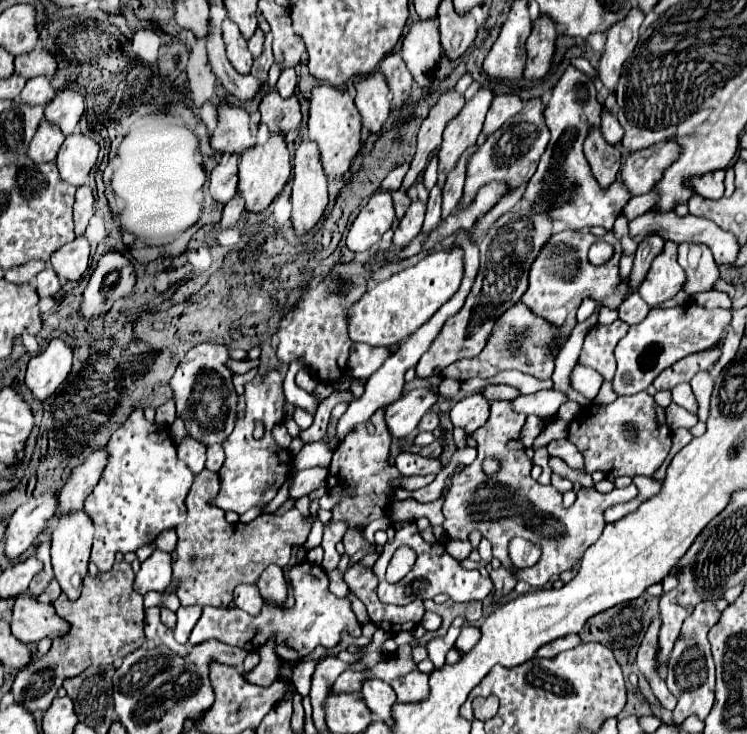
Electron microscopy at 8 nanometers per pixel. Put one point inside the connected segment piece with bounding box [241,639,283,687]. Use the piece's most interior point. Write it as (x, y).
(266, 672)

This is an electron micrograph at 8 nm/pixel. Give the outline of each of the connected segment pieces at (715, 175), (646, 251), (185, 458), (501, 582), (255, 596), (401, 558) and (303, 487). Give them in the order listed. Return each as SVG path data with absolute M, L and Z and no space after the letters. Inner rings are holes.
M723 169L711 171L707 175L693 177L691 187L695 187L695 191L707 199L719 199L723 197L723 177L725 177Z
M651 233L651 235L647 235L647 237L639 243L639 247L637 247L637 251L635 251L633 271L631 271L631 275L629 275L631 287L639 287L639 283L643 283L643 279L645 279L645 275L647 275L653 259L663 251L665 243L667 243L667 239L661 237L659 233Z
M185 437L181 445L177 447L177 455L191 469L193 475L199 475L199 471L203 471L205 467L205 445L203 443L191 437Z
M499 567L497 571L491 571L491 581L495 583L495 593L493 593L493 599L495 601L499 601L499 599L503 599L505 595L509 595L511 591L513 591L513 587L515 587L515 577L511 575L511 571L507 571L507 569L503 569L503 567Z
M239 585L239 587L235 587L233 601L235 601L235 605L239 609L247 611L249 615L259 615L259 611L265 605L265 601L259 595L259 589L255 585Z
M407 546L399 547L387 567L387 573L385 573L385 579L389 583L395 583L395 581L401 581L409 571L411 567L415 565L417 555L413 553L413 550Z
M311 467L311 469L299 471L291 483L291 489L289 489L291 499L299 499L317 487L323 487L327 473L329 473L327 467Z

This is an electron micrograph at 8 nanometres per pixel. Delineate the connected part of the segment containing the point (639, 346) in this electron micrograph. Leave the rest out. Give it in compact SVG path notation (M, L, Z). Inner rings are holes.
M693 301L671 309L651 309L641 323L629 327L629 333L615 347L617 371L613 377L613 391L617 395L635 395L645 391L653 379L675 361L719 343L731 323L731 315L731 309L703 309Z

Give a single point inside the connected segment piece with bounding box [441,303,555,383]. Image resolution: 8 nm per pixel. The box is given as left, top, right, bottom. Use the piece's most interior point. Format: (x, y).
(520, 340)

